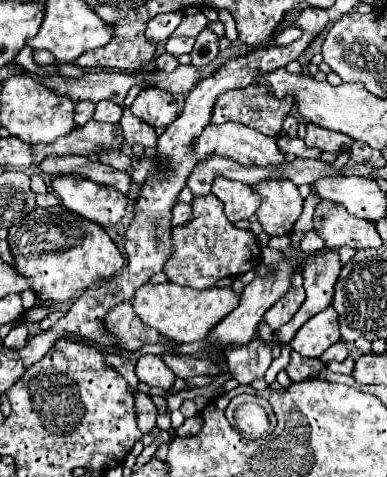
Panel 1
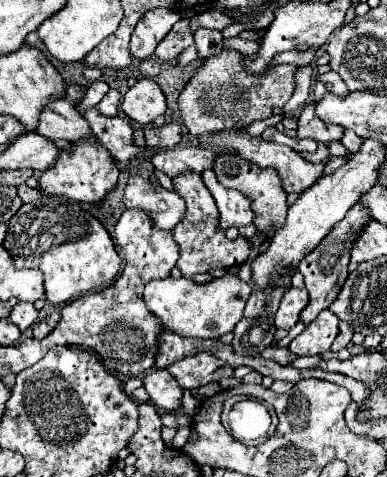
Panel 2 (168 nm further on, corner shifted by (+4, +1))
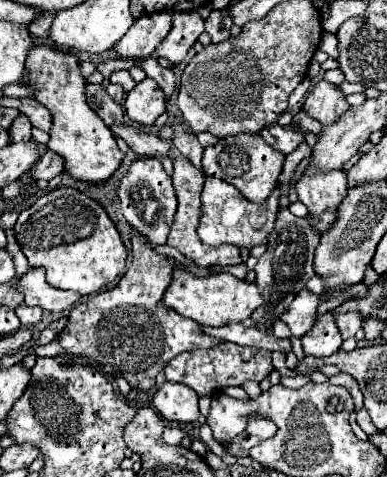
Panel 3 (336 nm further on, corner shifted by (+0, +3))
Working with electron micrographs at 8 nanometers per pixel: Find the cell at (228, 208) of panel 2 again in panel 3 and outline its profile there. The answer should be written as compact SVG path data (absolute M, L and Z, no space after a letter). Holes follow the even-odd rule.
M207 177L205 179L205 189L203 189L203 195L201 195L203 205L201 205L197 235L205 245L227 243L227 245L247 247L247 249L251 249L255 245L265 245L269 233L273 231L275 219L277 219L279 197L281 197L281 189L277 187L267 197L267 201L263 201L261 205L253 205L227 181L221 181L217 177Z

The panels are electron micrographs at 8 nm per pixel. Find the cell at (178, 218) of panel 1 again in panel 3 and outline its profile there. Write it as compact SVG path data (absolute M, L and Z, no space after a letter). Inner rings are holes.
M151 157L133 161L121 179L117 197L121 201L121 211L129 221L129 225L141 235L145 235L153 245L165 245L177 211L177 197L175 197L171 177L165 173L161 161Z

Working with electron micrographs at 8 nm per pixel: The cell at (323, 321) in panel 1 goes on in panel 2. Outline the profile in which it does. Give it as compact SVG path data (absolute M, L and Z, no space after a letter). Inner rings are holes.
M329 309L321 311L317 315L315 321L311 321L303 333L299 333L289 349L291 353L305 357L305 355L321 355L325 351L329 351L333 339L339 333L339 317L335 313L331 313Z

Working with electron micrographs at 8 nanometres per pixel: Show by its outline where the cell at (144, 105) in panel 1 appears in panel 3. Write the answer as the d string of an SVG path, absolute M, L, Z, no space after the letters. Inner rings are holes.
M143 79L125 99L125 113L131 121L141 125L153 125L165 111L165 95L153 79Z

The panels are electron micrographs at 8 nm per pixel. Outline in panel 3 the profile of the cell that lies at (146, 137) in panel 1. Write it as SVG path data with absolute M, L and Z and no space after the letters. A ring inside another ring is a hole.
M173 127L175 131L175 137L173 137L173 145L179 149L179 153L183 157L187 157L195 167L203 169L201 167L201 155L203 155L203 147L201 143L197 141L197 135L195 133L187 133L183 127Z

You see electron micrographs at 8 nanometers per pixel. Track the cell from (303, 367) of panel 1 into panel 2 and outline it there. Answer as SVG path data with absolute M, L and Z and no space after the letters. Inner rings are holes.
M269 347L261 355L271 361L277 361L279 365L291 365L297 359L297 355L293 355L287 347Z

